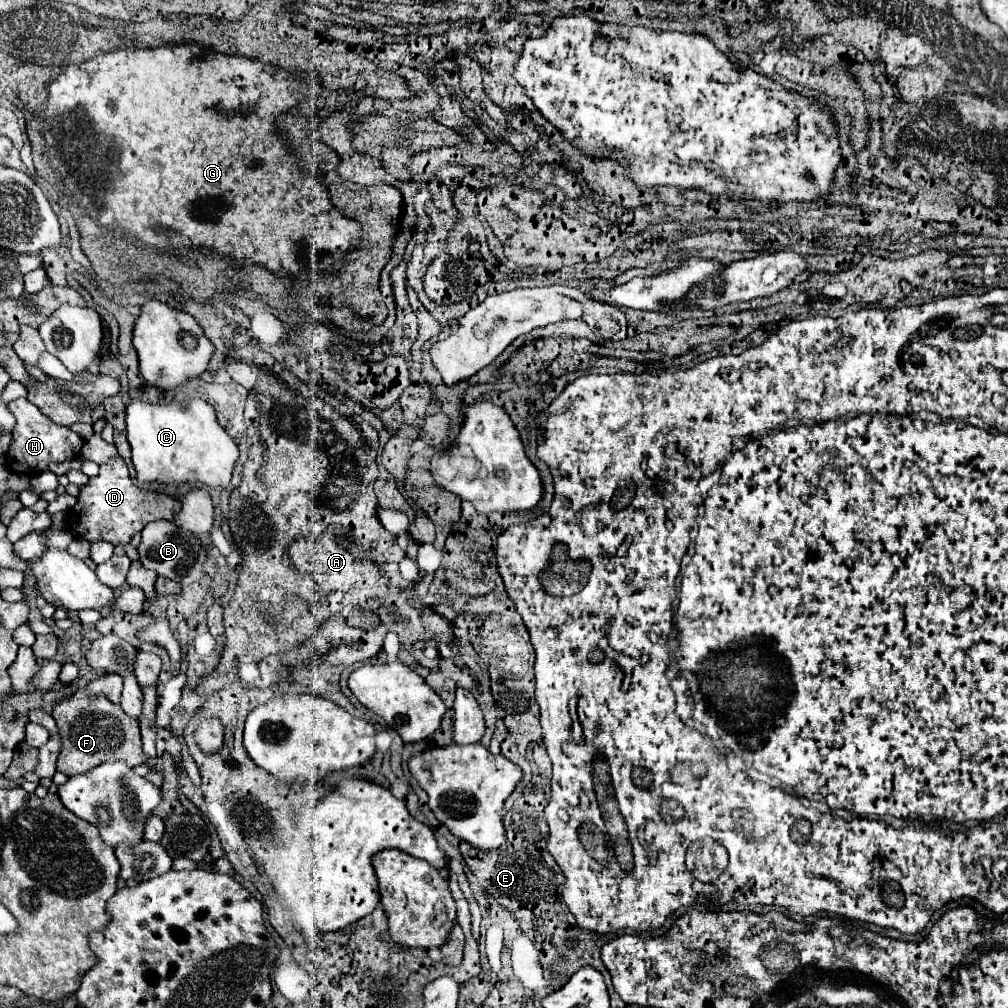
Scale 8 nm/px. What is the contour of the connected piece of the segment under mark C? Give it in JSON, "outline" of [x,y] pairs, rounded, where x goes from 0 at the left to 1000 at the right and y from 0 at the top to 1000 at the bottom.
{"outline":[[[131,397],[125,403],[127,438],[131,444],[131,458],[135,462],[135,476],[183,480],[198,478],[204,482],[224,484],[236,456],[236,442],[216,421],[212,405],[202,397],[145,401]]]}

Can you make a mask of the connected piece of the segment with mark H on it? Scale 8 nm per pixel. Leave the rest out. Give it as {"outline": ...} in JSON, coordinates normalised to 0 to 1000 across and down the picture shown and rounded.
{"outline":[[[18,395],[8,401],[8,407],[16,415],[16,423],[12,427],[12,438],[6,448],[6,464],[10,468],[32,472],[32,470],[44,468],[48,464],[48,460],[52,460],[52,458],[63,458],[63,456],[77,454],[83,437],[69,425],[54,421],[30,397]]]}

